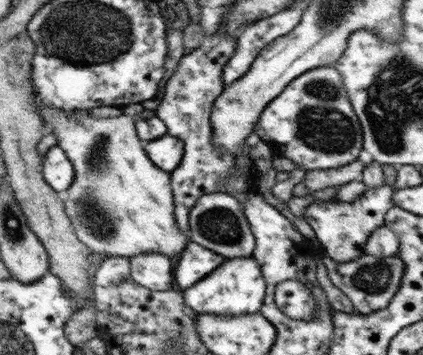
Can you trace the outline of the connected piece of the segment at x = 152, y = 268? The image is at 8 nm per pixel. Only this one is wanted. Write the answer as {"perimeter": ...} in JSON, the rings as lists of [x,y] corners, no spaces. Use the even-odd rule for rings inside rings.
{"perimeter":[[[144,252],[131,257],[131,277],[136,284],[148,290],[166,291],[174,288],[172,260],[160,252]]]}

